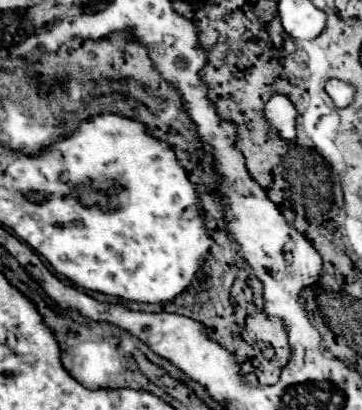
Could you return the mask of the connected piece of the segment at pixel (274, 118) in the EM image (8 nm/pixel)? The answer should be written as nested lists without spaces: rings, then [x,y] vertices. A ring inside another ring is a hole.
[[[275,95],[265,105],[265,117],[269,121],[269,127],[281,137],[281,139],[293,139],[295,137],[295,107],[291,101],[283,95]]]

